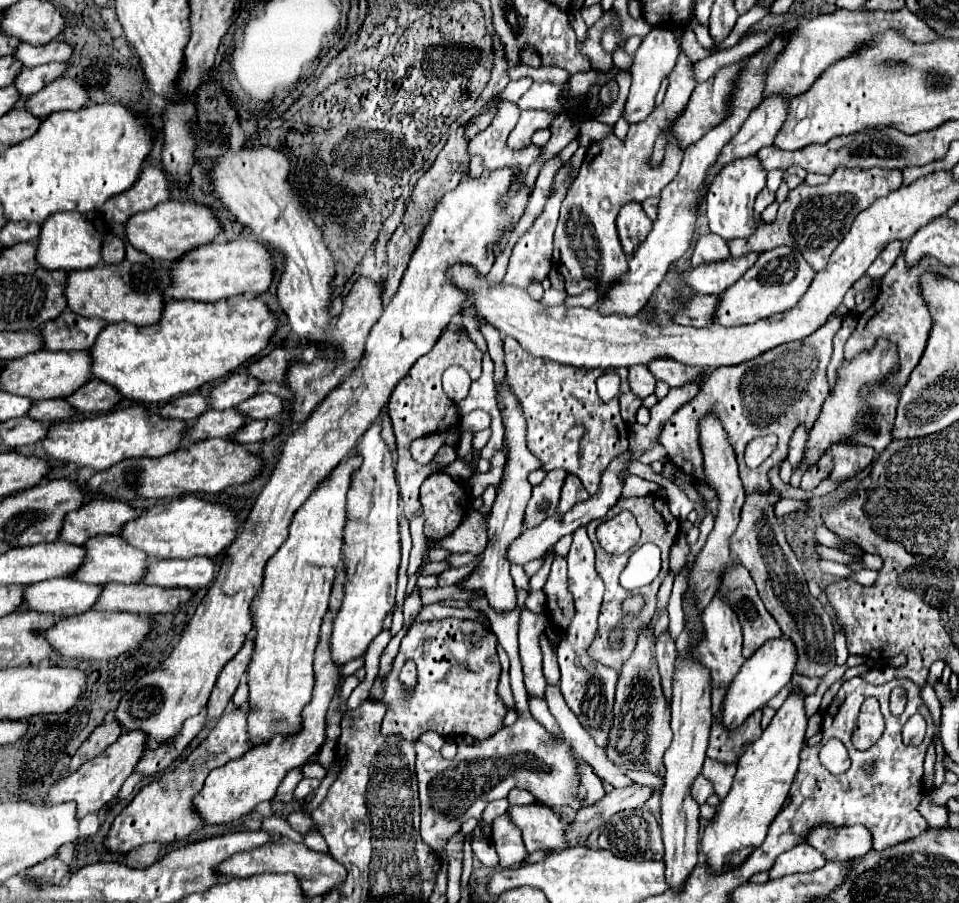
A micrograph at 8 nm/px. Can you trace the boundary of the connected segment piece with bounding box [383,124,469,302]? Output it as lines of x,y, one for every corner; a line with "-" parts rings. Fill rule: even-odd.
461,124
455,132
451,132
447,144
443,146
443,150
439,152
435,164
419,178
415,190
413,190
413,196
407,204
407,210
405,210
405,218
403,218
403,224
395,230
393,238
389,240
387,244
387,266
385,266
385,288
383,288
383,300
387,302
393,292
397,290
399,282
401,282
401,274
405,272
405,266
409,264
409,256
413,254
413,250
417,248
417,242
421,238
421,230
425,228
425,222
429,222
429,216
433,214
435,210
435,204
437,200
451,192
463,178
467,178
467,172
469,172
469,154
467,154
467,148
469,148
469,140
465,138
465,124

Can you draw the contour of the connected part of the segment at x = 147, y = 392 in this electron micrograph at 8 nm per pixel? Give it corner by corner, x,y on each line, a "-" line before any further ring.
233,296
217,302
193,302
193,300
169,300
163,310
163,318
155,326
133,324
107,324
99,334
95,346
89,350
93,356
93,376
115,386
125,398
139,402
167,402
177,396
185,396
203,384
215,382
227,374
233,374
243,362
257,356
267,348
271,338
279,330
279,318
259,298

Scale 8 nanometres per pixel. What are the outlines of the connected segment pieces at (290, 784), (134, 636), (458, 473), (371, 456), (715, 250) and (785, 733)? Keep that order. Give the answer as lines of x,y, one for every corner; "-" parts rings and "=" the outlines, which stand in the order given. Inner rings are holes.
295,768
295,770
291,770
287,776
285,776
285,780
283,780
283,784
281,784
281,788
279,788
279,792
293,792
295,790
295,786
297,786
297,782
303,778
303,774
301,774
301,768
=
85,612
79,616
71,616
67,620
59,620
53,628
47,630
45,638
63,658
97,658
109,660
117,658
129,650
141,648
147,640
153,620
149,616
133,614
133,612
=
473,458
470,465
466,465
461,460
456,459
445,467
444,472
448,473
450,476
453,476
453,478
458,478
458,480
467,481
472,476
476,468
477,464
475,458
=
377,420
353,448
353,454
363,458
363,464
351,474
347,492
347,522
343,532
345,596
333,618
333,632
329,638
335,666
343,666
367,652
373,638
383,630
383,618
395,604
397,570
401,560
399,486
395,480
395,458
381,438
381,430
381,420
=
705,234
699,236
695,250
693,250
693,266
699,266
703,262
715,262
721,258
729,258
729,246
725,240
721,240
717,234
=
789,694
789,698
777,710
771,724
739,758
733,786
727,798
717,808
713,820
705,826
701,838
701,856
709,872
723,874
727,870
741,866
745,858
751,854
751,850
763,844
767,828
781,810
799,766
799,752
803,748
807,728
803,700
805,698
801,694

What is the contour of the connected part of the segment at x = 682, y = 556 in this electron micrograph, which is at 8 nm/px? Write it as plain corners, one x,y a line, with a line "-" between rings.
679,534
671,548
671,572
673,574
679,574
679,570
685,566
687,554
689,554
689,544
685,540
685,534

